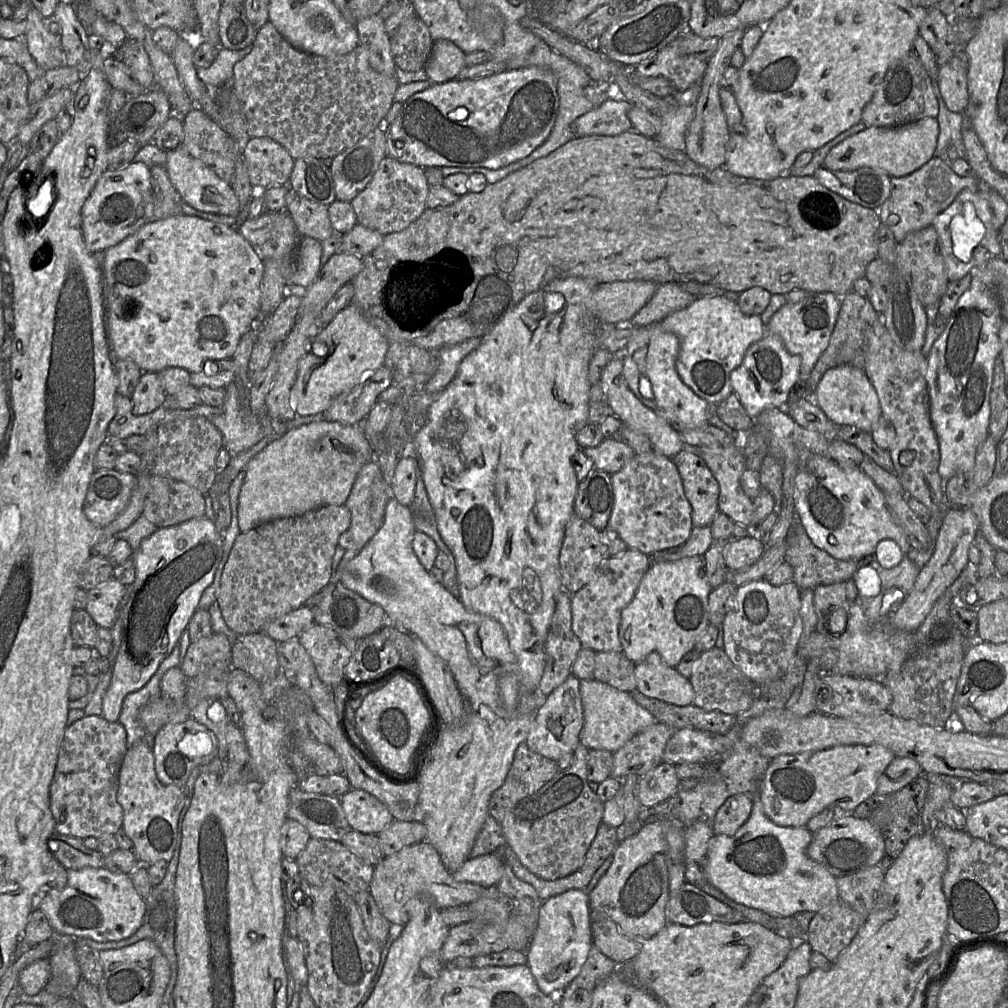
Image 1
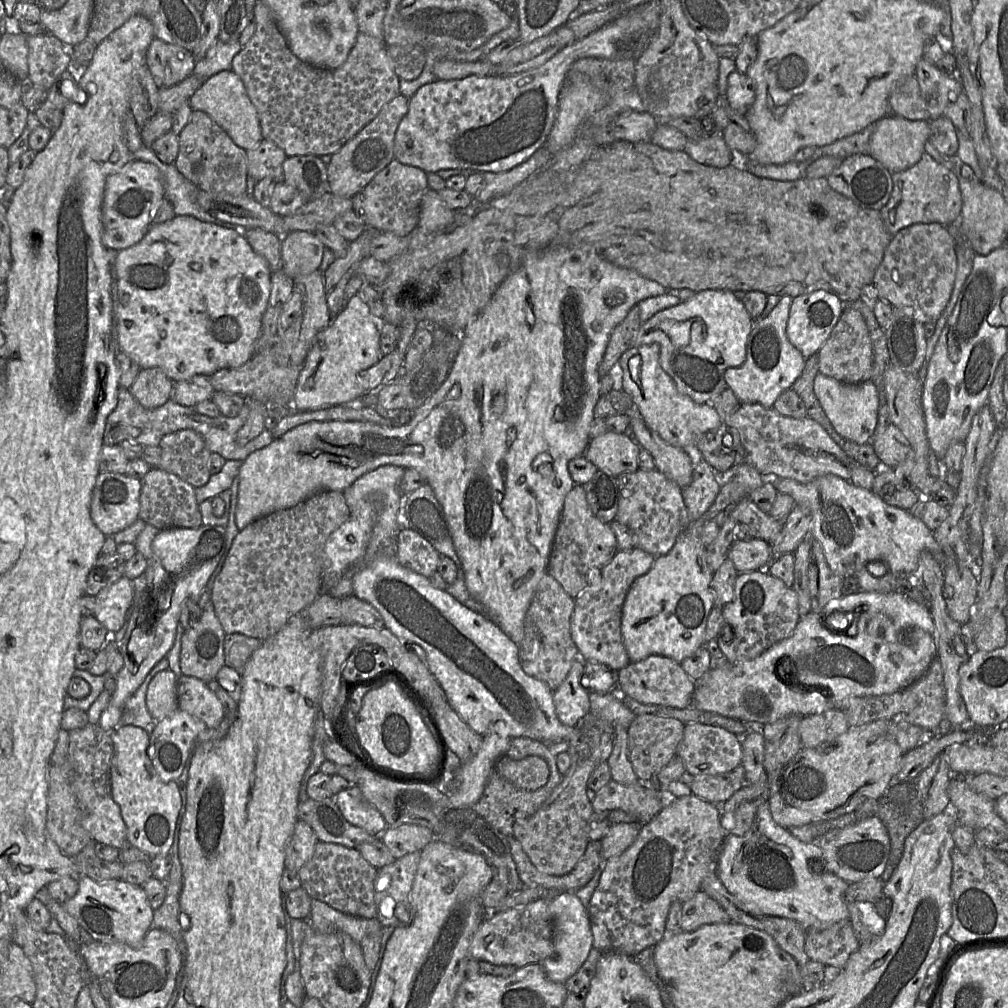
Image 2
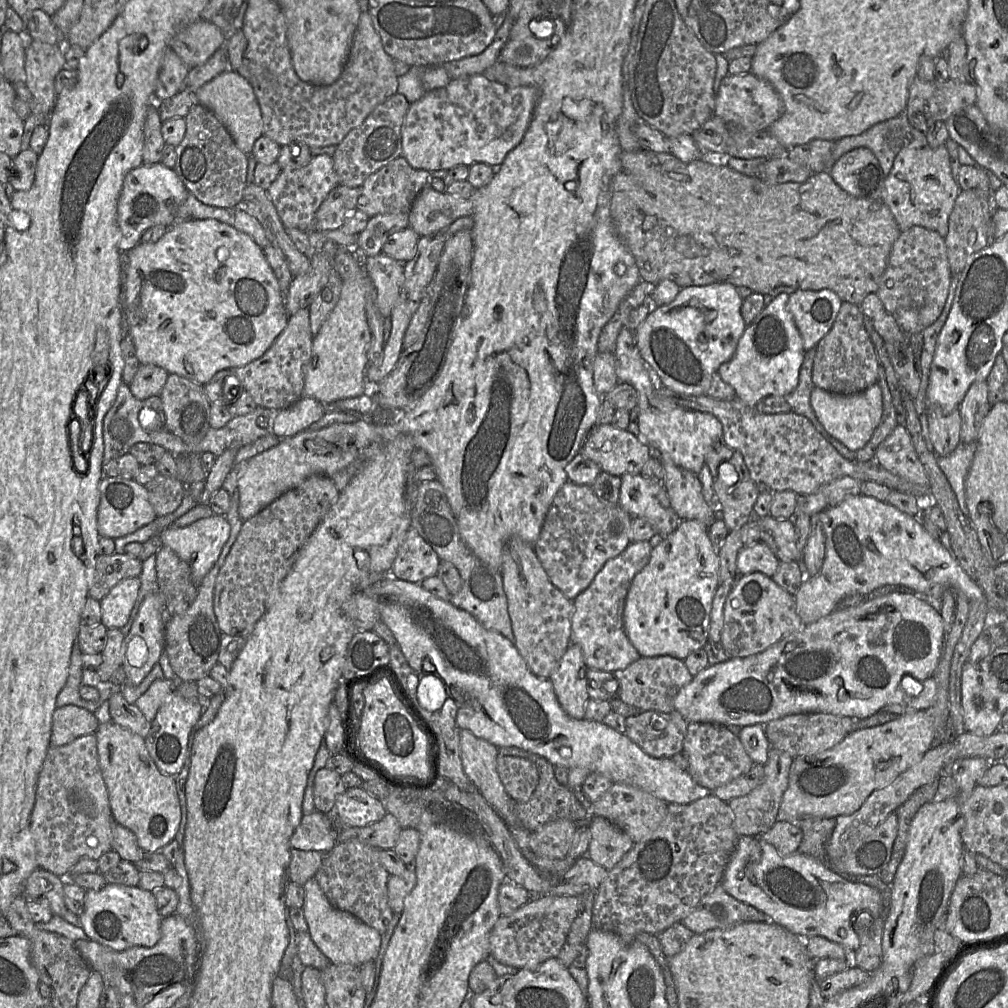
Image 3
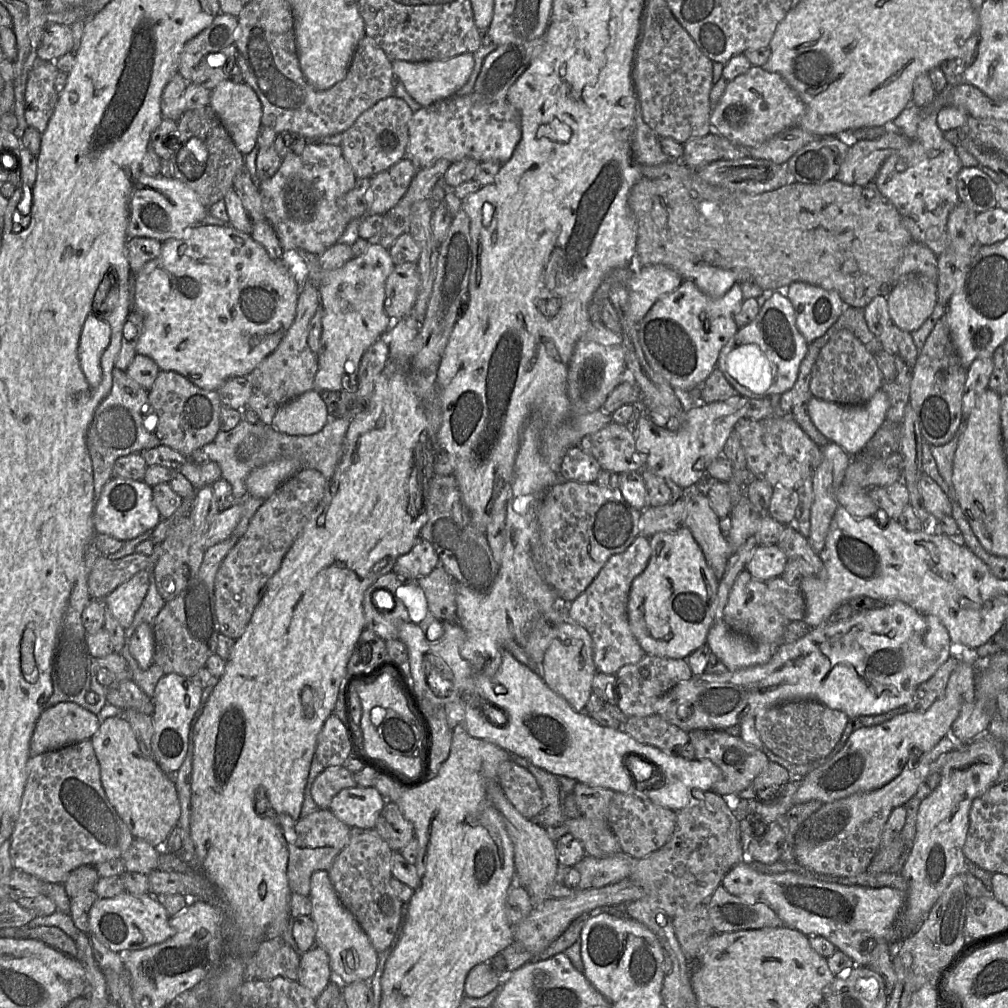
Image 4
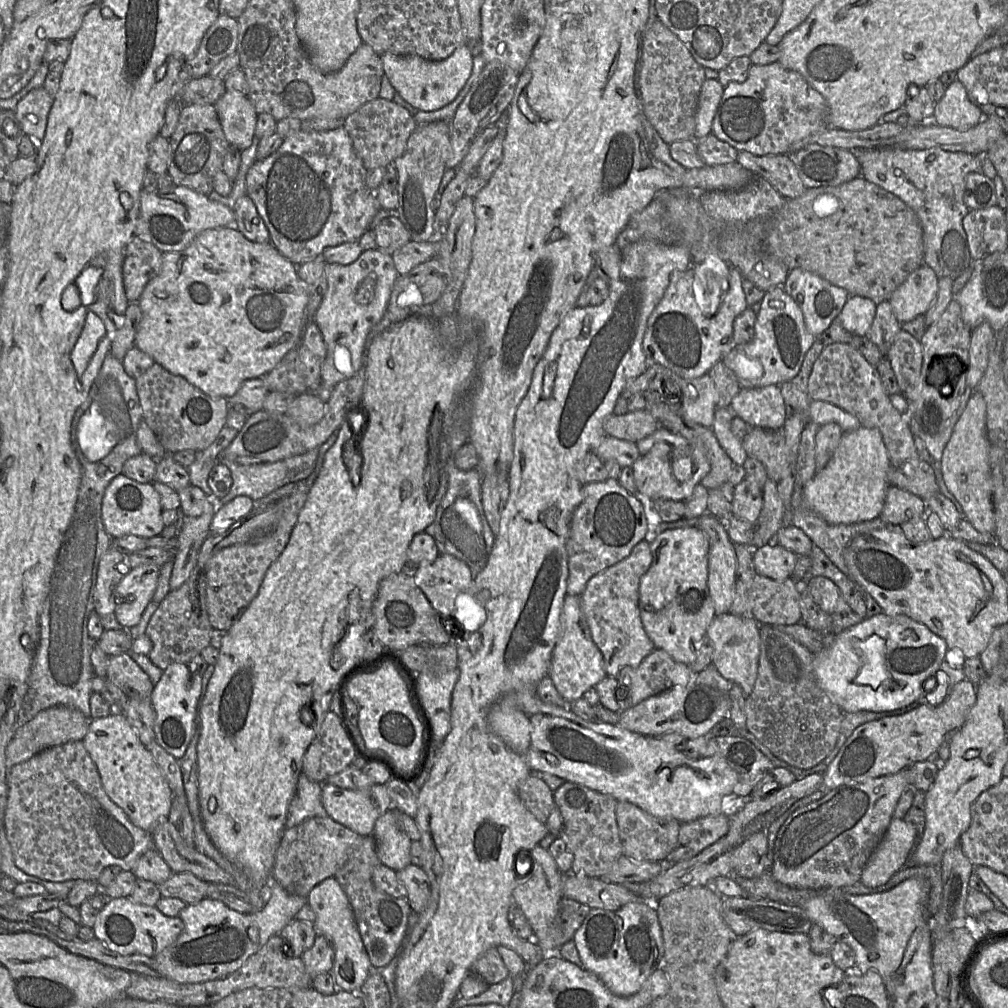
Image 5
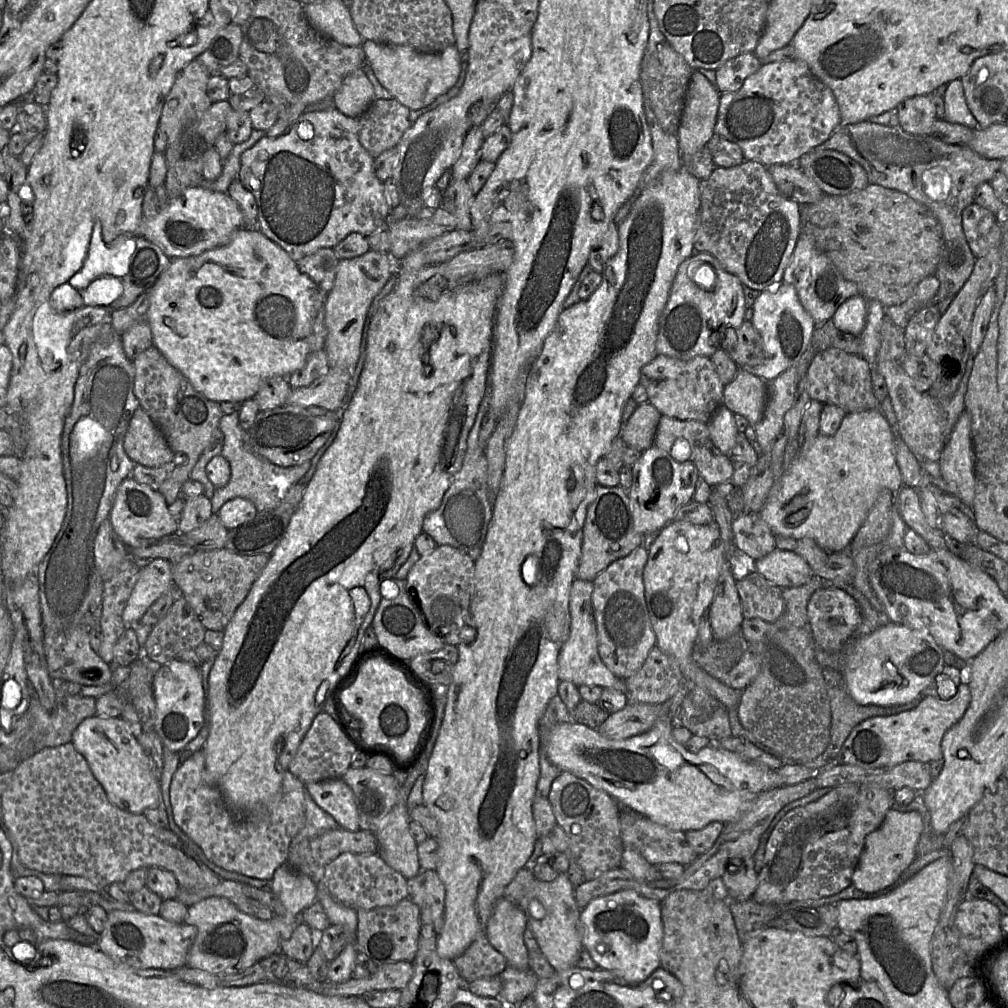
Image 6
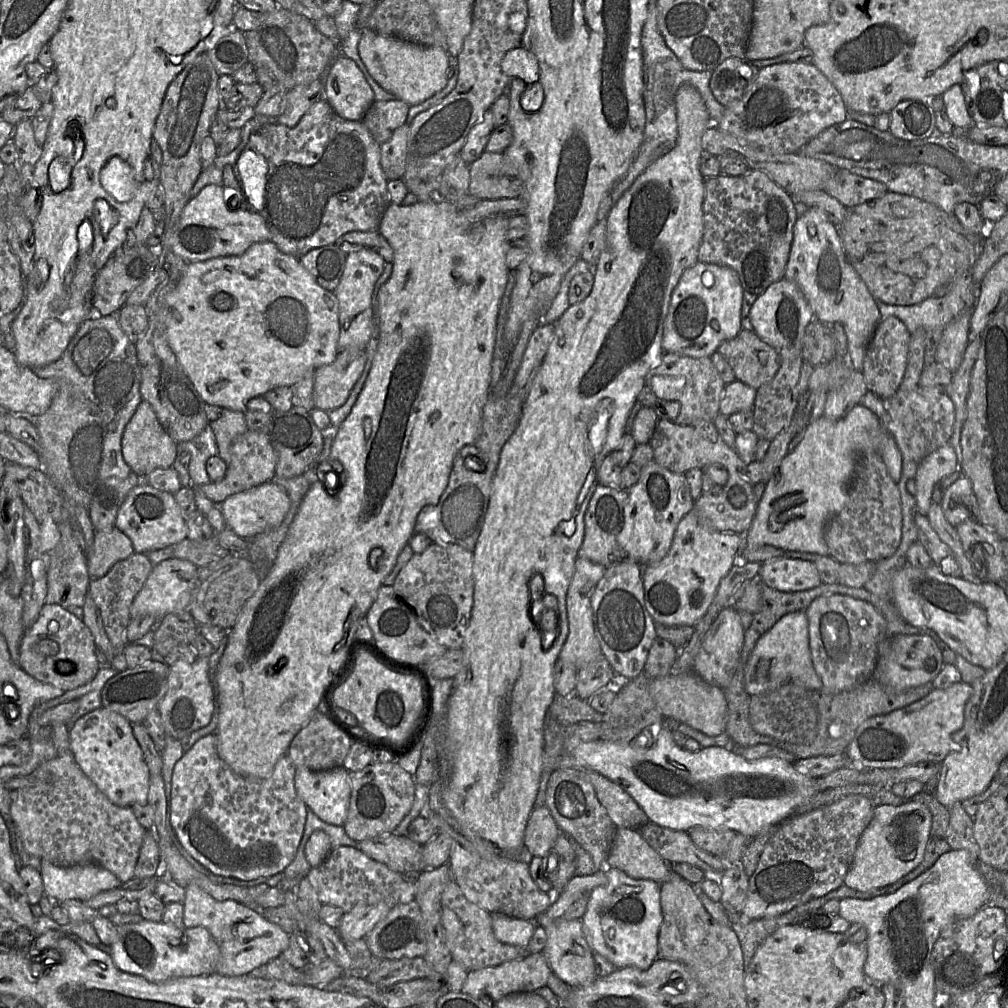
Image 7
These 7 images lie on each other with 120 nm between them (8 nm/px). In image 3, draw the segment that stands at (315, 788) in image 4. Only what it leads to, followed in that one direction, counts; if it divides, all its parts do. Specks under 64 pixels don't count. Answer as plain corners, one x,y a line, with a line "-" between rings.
326,767
318,770
313,785
315,809
325,814
329,813
334,808
336,796
347,789
339,773

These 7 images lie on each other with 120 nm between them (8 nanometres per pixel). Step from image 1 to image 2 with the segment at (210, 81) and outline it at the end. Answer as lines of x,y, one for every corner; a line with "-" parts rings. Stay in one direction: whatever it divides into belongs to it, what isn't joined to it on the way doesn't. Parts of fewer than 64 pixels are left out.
217,39
206,55
196,60
192,74
207,80
220,71
231,70
232,60
242,47
238,41
222,42

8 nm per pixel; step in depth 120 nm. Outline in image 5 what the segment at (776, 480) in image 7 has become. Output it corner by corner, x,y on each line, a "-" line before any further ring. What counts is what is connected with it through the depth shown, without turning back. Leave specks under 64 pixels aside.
864,426
843,432
840,443
826,466
817,471
803,487
803,496
809,508
830,524
854,524
879,517
890,487
888,471
891,462
882,437
877,428

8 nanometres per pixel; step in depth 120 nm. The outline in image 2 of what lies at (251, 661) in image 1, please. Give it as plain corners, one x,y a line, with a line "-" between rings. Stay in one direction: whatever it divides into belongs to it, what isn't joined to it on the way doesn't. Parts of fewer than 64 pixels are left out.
226,634
224,638
225,666
241,674
246,663
262,642
261,639
242,634

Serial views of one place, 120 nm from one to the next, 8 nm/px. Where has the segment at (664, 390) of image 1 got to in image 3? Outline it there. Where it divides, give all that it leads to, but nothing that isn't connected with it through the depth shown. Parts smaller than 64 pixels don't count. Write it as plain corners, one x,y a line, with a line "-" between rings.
628,326
619,332
614,354
618,383
630,384
638,393
636,408
640,438
649,445
654,455
668,456
677,466
697,475
705,464
707,448
713,442
722,441
721,422
712,414
683,408
657,390
661,386
659,378
642,358
635,332

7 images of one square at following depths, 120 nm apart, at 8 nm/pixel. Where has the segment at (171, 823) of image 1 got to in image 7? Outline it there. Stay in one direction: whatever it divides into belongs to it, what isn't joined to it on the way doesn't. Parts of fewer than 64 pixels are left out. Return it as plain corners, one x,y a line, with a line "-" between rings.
100,707
77,719
69,729
71,754
79,768
112,803
130,808
136,803
147,804
150,788
149,769
141,747
133,735
132,725
119,713

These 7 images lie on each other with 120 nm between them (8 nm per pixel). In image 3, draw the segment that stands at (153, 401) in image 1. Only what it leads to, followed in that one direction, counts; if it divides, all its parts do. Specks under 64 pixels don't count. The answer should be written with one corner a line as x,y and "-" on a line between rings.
140,364
135,377
129,384
131,393
140,400
160,396
169,373
153,364

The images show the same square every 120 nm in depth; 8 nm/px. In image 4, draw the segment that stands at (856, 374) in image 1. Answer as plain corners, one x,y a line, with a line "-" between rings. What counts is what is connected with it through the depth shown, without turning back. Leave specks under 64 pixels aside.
882,389
876,391
870,400
859,405
842,405
813,396
808,402
808,414
819,432
829,441
841,446
851,456
863,451
875,432
885,422
888,408
889,399

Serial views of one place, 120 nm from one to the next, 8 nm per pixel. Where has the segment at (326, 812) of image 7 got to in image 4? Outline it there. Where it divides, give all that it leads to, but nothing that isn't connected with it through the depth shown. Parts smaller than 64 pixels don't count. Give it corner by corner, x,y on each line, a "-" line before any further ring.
355,786
338,792
329,809
350,828
374,829
385,804
386,799
374,786

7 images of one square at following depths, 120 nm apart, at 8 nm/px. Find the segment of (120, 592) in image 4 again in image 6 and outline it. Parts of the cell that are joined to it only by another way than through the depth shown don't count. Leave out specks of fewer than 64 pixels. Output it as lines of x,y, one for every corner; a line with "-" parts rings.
158,558
141,567
122,614
126,626
139,624
148,608
173,585
172,563
169,561

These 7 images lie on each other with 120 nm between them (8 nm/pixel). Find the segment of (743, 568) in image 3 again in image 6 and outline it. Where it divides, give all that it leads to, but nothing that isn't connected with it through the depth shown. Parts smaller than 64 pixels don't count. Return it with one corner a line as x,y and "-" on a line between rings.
778,548
755,560
754,570
780,588
798,587
813,577
813,571
803,557

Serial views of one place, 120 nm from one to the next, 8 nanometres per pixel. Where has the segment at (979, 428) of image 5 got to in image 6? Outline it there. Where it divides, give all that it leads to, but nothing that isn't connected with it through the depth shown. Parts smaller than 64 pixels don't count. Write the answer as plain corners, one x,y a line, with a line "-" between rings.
963,411
939,458
942,478
952,485
961,501
972,507
975,497
974,450
971,417

